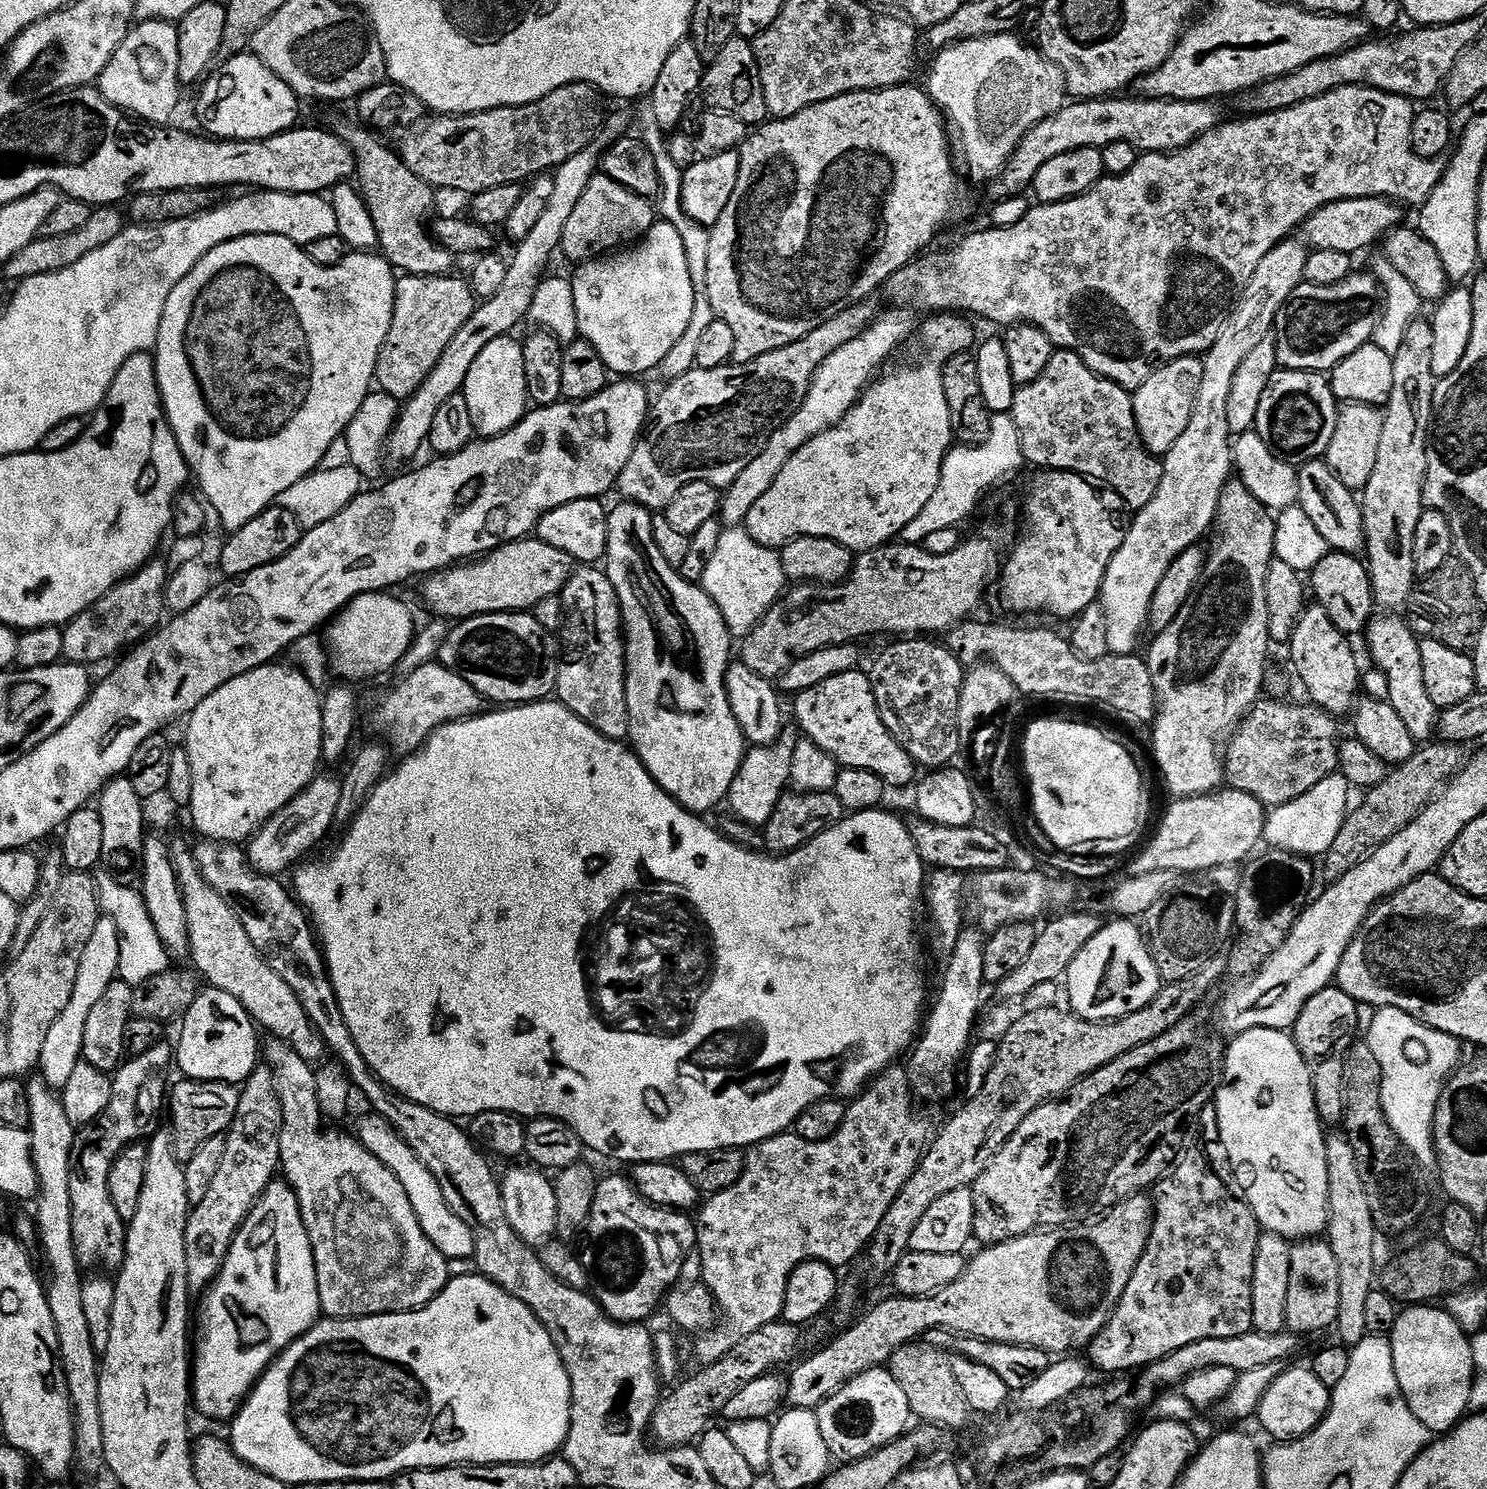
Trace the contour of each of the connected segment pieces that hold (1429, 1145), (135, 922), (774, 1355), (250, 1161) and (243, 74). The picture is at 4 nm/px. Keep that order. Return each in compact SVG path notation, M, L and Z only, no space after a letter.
M1378 1008L1374 1022L1366 1029L1366 1043L1374 1050L1374 1058L1378 1058L1378 1066L1382 1066L1382 1106L1394 1134L1407 1146L1408 1153L1425 1166L1436 1164L1436 1131L1434 1118L1436 1107L1444 1085L1449 1076L1460 1067L1461 1041L1456 1037L1434 1030L1422 1022L1418 1022L1410 1014L1397 1008Z
M107 870L97 871L94 879L96 891L100 897L101 913L116 923L116 932L120 936L119 979L135 986L146 982L146 978L154 978L154 974L169 971L170 957L150 922L150 916L144 905L144 897L135 887L127 888L126 885L119 884L116 881L119 879Z
M783 1319L775 1320L772 1324L755 1330L754 1334L742 1338L718 1362L708 1367L697 1367L697 1372L693 1376L685 1375L675 1385L677 1388L669 1396L667 1393L656 1408L650 1425L651 1439L665 1448L683 1448L699 1441L700 1437L713 1427L715 1420L712 1419L723 1413L726 1402L730 1402L730 1398L734 1398L734 1394L738 1394L742 1386L779 1369L776 1368L779 1364L786 1363L795 1354L796 1347L800 1344L796 1332L798 1332L797 1325L785 1324Z
M257 1066L252 1069L248 1079L240 1088L238 1110L234 1114L232 1124L223 1137L224 1149L222 1162L218 1162L218 1170L201 1200L195 1201L188 1213L188 1221L184 1230L185 1270L189 1293L203 1293L220 1273L226 1254L236 1237L236 1231L244 1225L244 1220L252 1213L252 1207L260 1201L260 1195L273 1183L275 1174L280 1168L280 1126L284 1115L280 1109L280 1100L276 1096L276 1087L272 1077L272 1069Z
M251 54L235 56L219 65L218 71L217 76L209 75L203 81L200 97L196 100L196 116L205 128L201 129L209 137L218 140L265 140L297 127L301 97L258 57Z

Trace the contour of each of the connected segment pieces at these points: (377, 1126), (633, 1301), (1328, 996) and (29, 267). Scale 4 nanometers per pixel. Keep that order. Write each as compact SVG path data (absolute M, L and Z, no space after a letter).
M367 1115L357 1122L354 1135L362 1146L366 1146L366 1150L370 1150L370 1154L374 1154L374 1158L378 1158L378 1162L382 1162L390 1170L394 1170L398 1182L402 1182L402 1187L406 1190L406 1198L410 1198L410 1206L414 1206L414 1214L418 1214L418 1226L422 1226L422 1230L426 1230L426 1238L430 1238L430 1242L434 1242L434 1246L438 1246L438 1250L448 1261L471 1261L476 1254L472 1227L462 1218L458 1218L458 1214L454 1214L454 1210L450 1210L450 1206L442 1194L442 1186L438 1186L438 1178L434 1178L434 1174L430 1174L430 1170L426 1170L426 1166L422 1166L418 1154L414 1154L414 1150L410 1150L410 1146L406 1146L400 1133L391 1128L383 1116Z
M627 1175L603 1177L597 1183L587 1232L588 1249L581 1251L579 1258L588 1272L596 1303L620 1324L648 1322L679 1281L685 1253L696 1246L693 1217L652 1204Z
M1329 986L1314 994L1314 998L1304 1003L1302 1014L1296 1019L1294 1039L1312 1071L1314 1102L1325 1125L1336 1126L1344 1119L1344 1061L1354 1043L1352 1035L1359 1028L1356 1000L1338 986Z
M97 207L90 214L90 219L71 234L58 234L58 238L37 236L34 242L30 242L30 246L18 250L18 254L14 254L14 258L10 258L8 265L2 269L2 276L12 280L11 282L19 282L26 278L34 278L38 274L54 274L58 270L66 270L66 266L74 266L74 262L82 262L82 258L86 258L86 254L94 254L94 250L102 250L102 246L106 246L106 242L114 242L114 238L118 238L118 234L125 224L125 217L119 207Z

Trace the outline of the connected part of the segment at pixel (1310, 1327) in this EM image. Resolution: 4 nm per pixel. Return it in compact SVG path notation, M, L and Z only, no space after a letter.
M1313 1238L1301 1240L1293 1247L1290 1258L1290 1290L1286 1290L1286 1322L1287 1331L1303 1338L1311 1332L1324 1332L1335 1325L1338 1318L1338 1258L1334 1258L1334 1250L1329 1246L1327 1239Z

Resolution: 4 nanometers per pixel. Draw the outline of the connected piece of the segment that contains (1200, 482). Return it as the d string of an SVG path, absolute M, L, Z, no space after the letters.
M1289 238L1270 250L1258 262L1258 270L1254 270L1250 282L1241 290L1236 303L1228 312L1226 322L1222 322L1222 330L1218 333L1218 342L1210 346L1208 352L1203 353L1204 373L1202 374L1202 386L1198 386L1198 398L1194 402L1194 410L1190 414L1190 426L1182 433L1182 438L1174 442L1174 446L1163 457L1164 469L1162 470L1162 482L1158 485L1158 494L1154 494L1150 506L1139 509L1135 513L1136 521L1127 525L1124 533L1124 541L1114 554L1110 566L1106 570L1106 578L1100 587L1099 603L1106 616L1106 642L1109 653L1113 656L1131 656L1137 651L1136 643L1140 635L1148 628L1148 615L1152 609L1152 599L1162 582L1162 574L1170 570L1170 562L1181 556L1187 548L1199 545L1204 535L1209 535L1216 519L1216 511L1220 505L1220 495L1228 485L1234 472L1232 459L1233 441L1228 430L1228 399L1236 372L1246 362L1246 354L1254 350L1266 339L1273 335L1276 326L1278 310L1294 294L1294 290L1305 283L1304 271L1308 261L1310 249L1303 239Z

